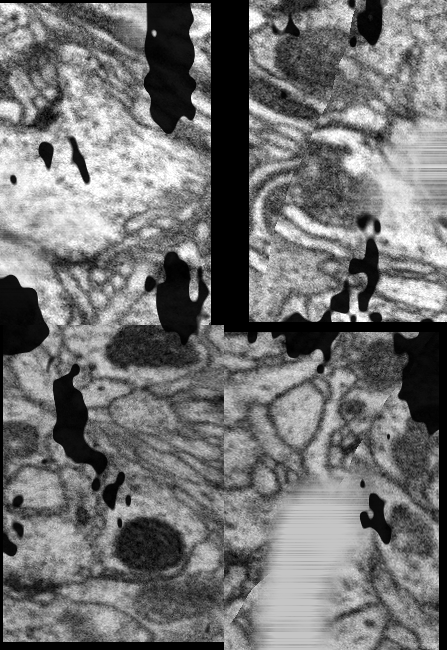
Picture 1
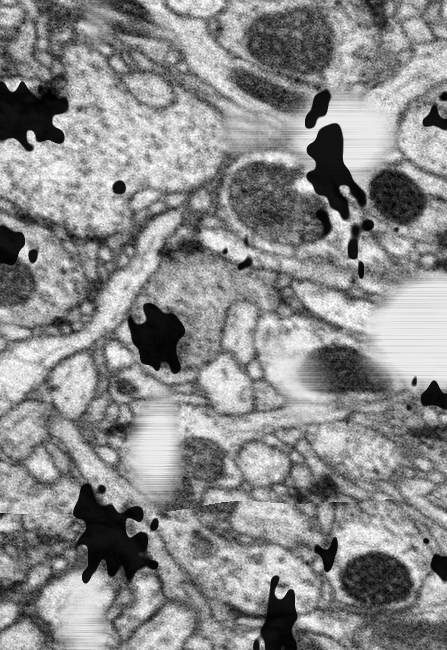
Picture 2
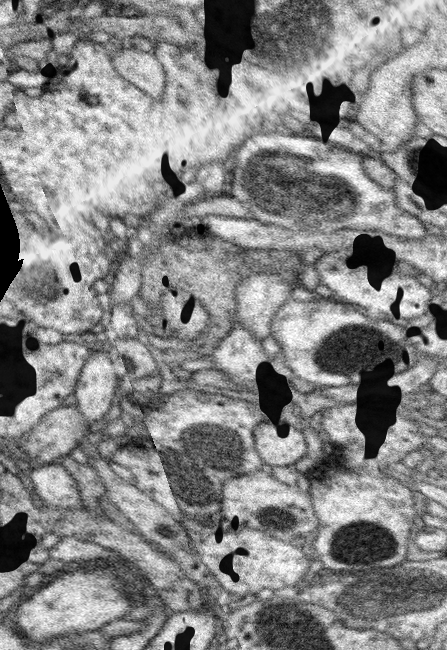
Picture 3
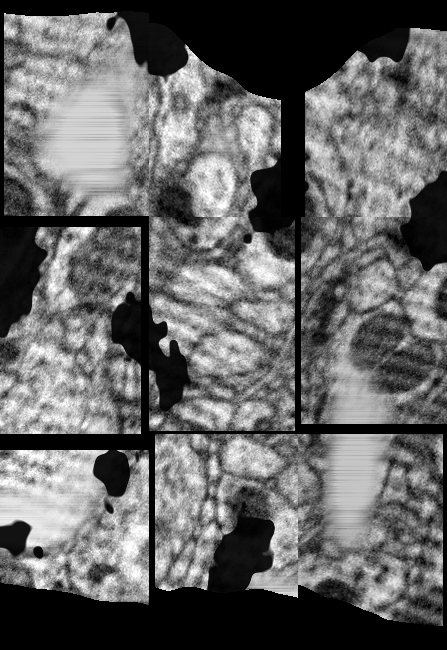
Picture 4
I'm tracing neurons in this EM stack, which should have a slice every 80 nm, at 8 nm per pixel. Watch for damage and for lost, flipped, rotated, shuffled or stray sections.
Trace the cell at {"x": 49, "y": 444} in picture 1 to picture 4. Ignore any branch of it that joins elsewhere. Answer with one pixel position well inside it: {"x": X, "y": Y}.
{"x": 374, "y": 285}

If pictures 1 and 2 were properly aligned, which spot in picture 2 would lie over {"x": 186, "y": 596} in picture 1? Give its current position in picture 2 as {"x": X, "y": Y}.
{"x": 411, "y": 632}

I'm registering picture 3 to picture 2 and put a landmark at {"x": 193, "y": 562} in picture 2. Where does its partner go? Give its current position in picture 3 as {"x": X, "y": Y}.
{"x": 201, "y": 581}

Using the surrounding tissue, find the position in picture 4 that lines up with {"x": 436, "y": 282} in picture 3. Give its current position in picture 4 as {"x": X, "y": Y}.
{"x": 197, "y": 139}

